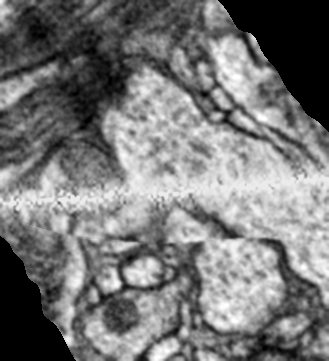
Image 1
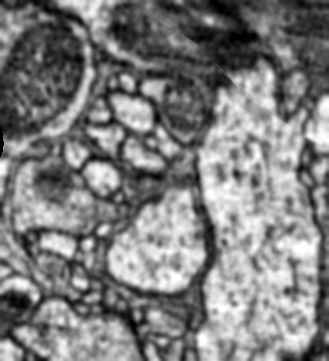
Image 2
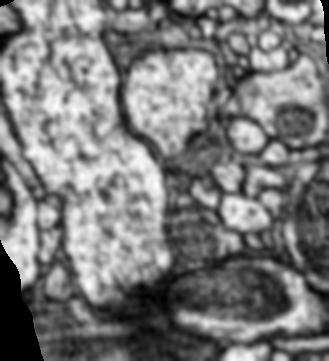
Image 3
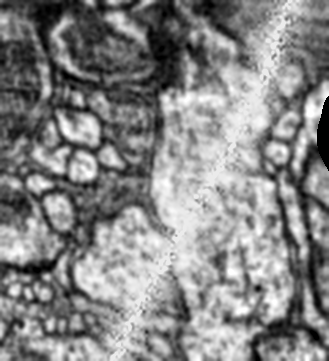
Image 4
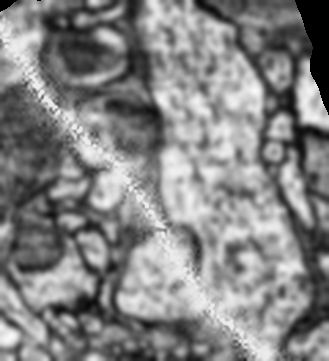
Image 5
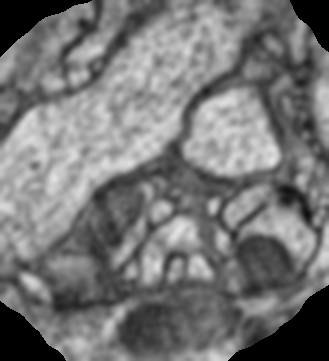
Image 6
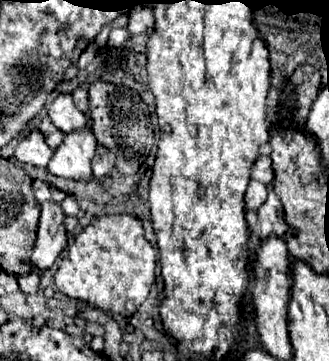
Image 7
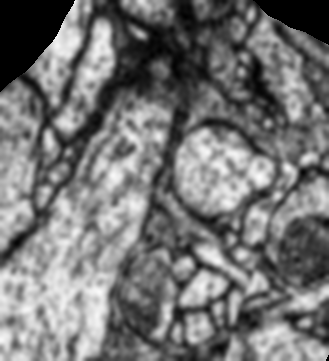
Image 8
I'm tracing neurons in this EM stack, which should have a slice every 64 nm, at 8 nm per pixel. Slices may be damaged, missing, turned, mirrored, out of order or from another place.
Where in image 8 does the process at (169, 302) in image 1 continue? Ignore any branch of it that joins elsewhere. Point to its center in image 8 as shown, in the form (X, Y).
(313, 229)

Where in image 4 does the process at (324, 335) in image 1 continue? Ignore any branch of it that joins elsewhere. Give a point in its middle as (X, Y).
(160, 345)

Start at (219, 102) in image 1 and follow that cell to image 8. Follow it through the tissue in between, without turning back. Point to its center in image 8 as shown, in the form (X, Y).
(60, 171)

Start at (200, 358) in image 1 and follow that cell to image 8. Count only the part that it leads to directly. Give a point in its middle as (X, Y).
(307, 158)

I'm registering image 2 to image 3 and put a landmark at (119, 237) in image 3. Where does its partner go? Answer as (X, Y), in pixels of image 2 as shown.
(254, 123)

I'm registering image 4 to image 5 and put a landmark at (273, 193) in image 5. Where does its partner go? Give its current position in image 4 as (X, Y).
(266, 189)

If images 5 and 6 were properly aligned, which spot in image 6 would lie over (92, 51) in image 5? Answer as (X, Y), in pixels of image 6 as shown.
(70, 279)

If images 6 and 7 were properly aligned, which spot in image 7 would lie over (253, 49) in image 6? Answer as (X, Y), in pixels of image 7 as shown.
(157, 343)

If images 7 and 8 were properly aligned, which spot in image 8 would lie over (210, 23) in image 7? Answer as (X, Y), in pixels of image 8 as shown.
(29, 345)

